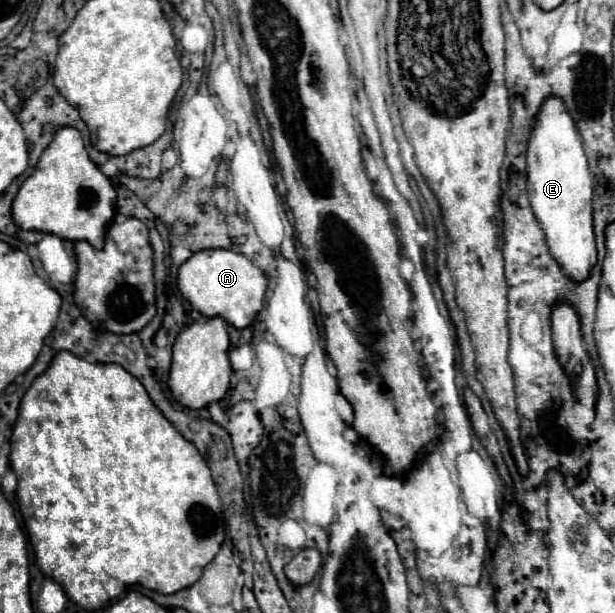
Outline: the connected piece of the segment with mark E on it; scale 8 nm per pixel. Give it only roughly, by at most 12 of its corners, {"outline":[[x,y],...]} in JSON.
{"outline":[[560,98],[528,142],[530,204],[570,280],[598,262],[592,174]]}

